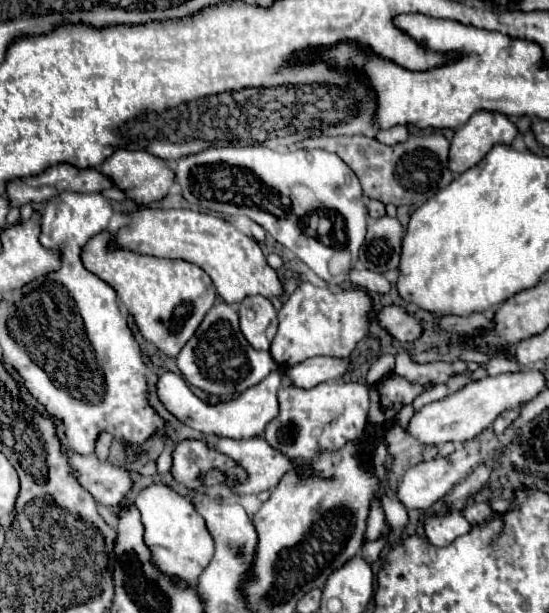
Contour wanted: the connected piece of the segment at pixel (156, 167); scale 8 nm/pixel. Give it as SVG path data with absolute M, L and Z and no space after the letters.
M117 149L111 157L107 157L101 165L103 173L107 173L119 187L125 189L127 197L137 201L139 205L147 205L151 201L159 201L167 195L169 187L175 183L175 173L167 165L167 161L147 153L147 151L129 151L129 149Z

